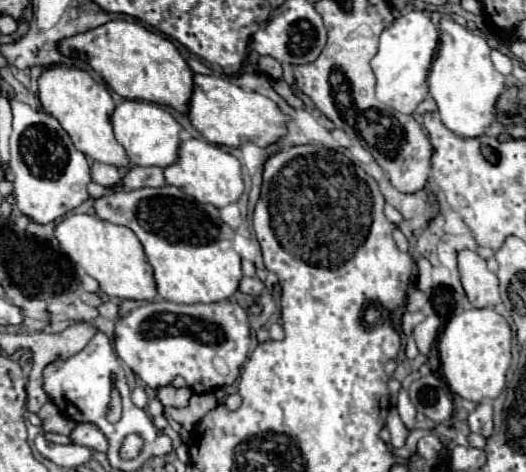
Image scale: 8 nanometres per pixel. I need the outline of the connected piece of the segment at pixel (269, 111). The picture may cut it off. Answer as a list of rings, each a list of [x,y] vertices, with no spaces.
[[[193,75],[193,95],[189,99],[187,117],[209,143],[225,147],[241,147],[247,141],[267,147],[285,135],[285,115],[273,101],[259,93],[243,91],[217,75]]]

